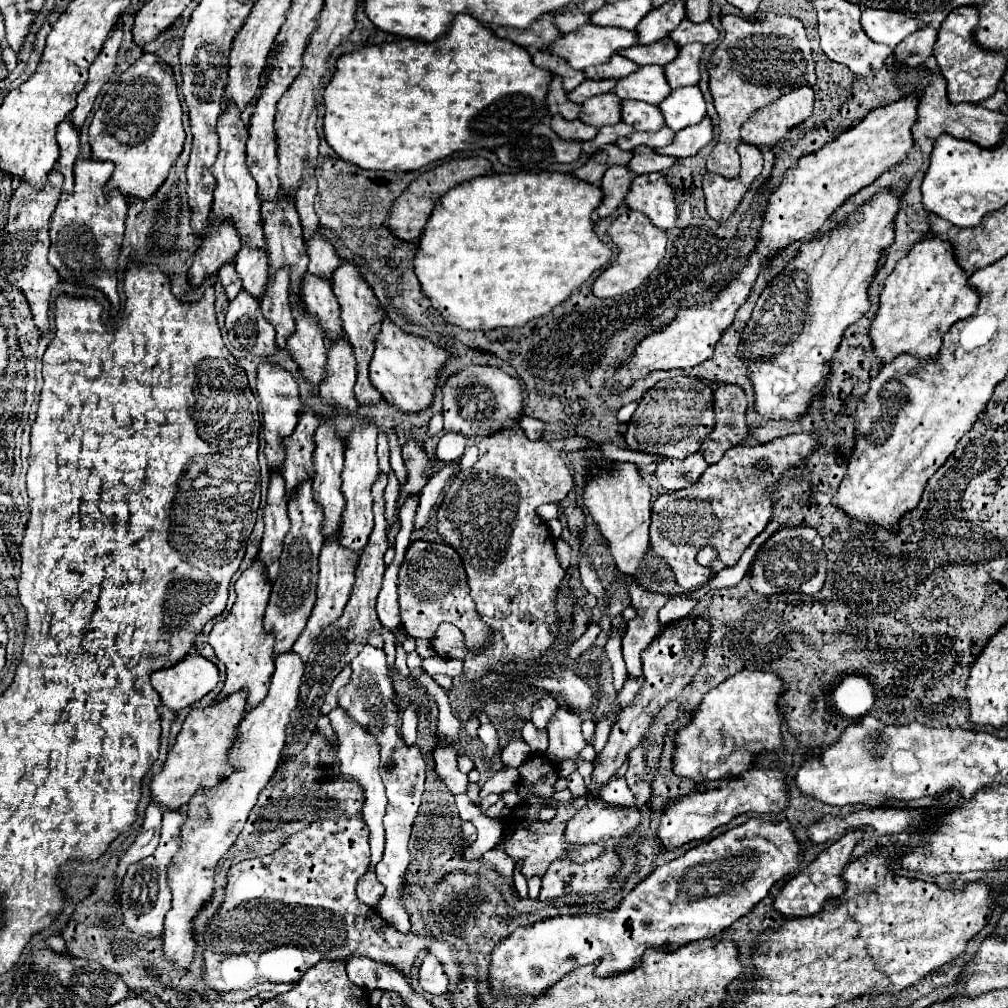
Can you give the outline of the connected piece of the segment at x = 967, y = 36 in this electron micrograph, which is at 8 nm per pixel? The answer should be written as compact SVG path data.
M962 6L948 14L938 30L938 40L934 46L934 58L938 68L948 84L948 100L952 104L980 104L982 100L990 98L996 92L998 82L1006 70L1006 58L1000 52L986 52L974 42L974 28L978 24L976 8Z

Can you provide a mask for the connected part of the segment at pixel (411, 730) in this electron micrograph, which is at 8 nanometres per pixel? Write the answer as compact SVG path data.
M412 702L402 714L402 738L406 744L416 742L416 726L418 726L418 706Z

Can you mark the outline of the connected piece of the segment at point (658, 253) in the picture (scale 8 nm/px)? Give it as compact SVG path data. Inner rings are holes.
M624 210L608 228L608 236L612 238L614 246L618 248L616 260L594 280L592 294L598 298L614 298L622 296L634 288L638 288L660 264L666 254L666 232L654 228L642 212Z

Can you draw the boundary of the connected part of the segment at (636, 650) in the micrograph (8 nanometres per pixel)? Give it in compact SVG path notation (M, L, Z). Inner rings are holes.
M626 578L631 605L637 609L637 616L628 622L628 630L622 638L624 662L628 666L628 676L642 676L642 652L658 636L658 612L668 602L668 596L646 592L632 578Z

